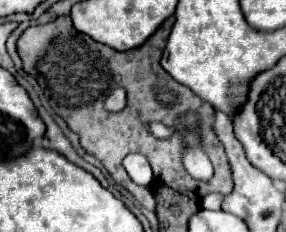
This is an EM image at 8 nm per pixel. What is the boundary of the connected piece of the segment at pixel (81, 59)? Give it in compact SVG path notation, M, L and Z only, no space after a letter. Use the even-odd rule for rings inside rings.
M57 16L55 20L47 24L29 26L23 30L23 34L17 40L17 52L23 60L23 70L29 70L29 74L33 74L33 78L39 84L43 84L45 94L51 96L49 98L51 108L57 114L61 114L61 118L67 122L67 126L75 134L79 134L83 150L95 156L107 168L111 178L123 188L127 188L137 198L137 202L147 210L155 208L153 190L149 186L137 186L135 182L127 180L127 172L123 172L123 164L121 164L127 152L143 154L153 168L153 176L161 184L167 184L169 188L173 186L177 192L187 194L189 190L189 192L195 192L199 198L203 198L205 194L211 194L211 192L219 192L225 196L233 188L231 172L229 172L231 168L225 156L225 148L211 128L213 106L201 100L199 96L195 96L187 86L175 82L159 64L159 56L163 54L163 46L171 32L171 24L173 24L173 18L167 18L145 44L141 44L139 48L127 50L127 52L117 52L105 44L95 42L91 36L77 32L69 16ZM155 80L163 80L163 86L167 86L179 96L179 100L173 106L165 108L155 100L155 94L153 94ZM117 86L127 90L127 108L123 112L113 114L103 108L103 100L109 94L109 90ZM187 112L195 112L199 116L201 148L207 152L211 164L215 166L215 174L207 182L193 180L183 168L181 158L183 158L185 144L183 144L181 134L173 134L167 140L159 140L159 138L153 138L149 132L151 122L163 122L167 126L177 126L179 116ZM141 118L145 118L145 122L141 122Z

